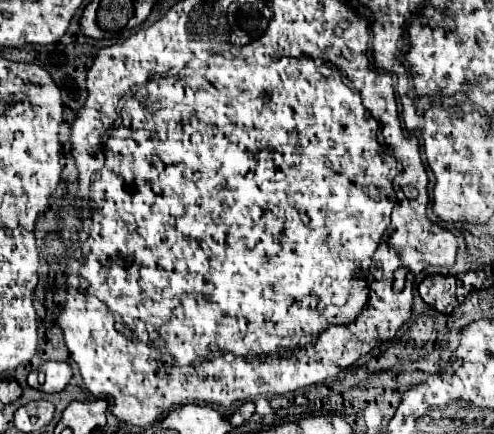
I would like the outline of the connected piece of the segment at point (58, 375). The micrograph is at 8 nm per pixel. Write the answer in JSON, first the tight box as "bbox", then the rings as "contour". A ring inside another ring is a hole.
{"bbox":[28,361,72,393],"contour":[[[44,361],[38,371],[28,375],[28,385],[44,393],[62,391],[72,379],[72,367],[66,361]],[[42,375],[42,377],[40,377]]]}

